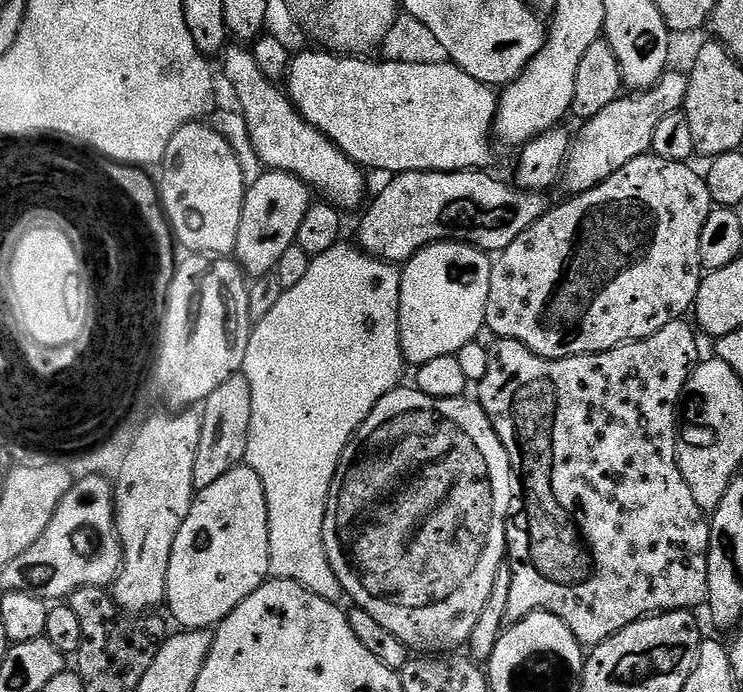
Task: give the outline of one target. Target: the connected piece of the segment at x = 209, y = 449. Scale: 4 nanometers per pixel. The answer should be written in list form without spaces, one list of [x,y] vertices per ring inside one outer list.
[[[243,374],[226,378],[226,382],[222,382],[222,386],[204,400],[200,425],[202,434],[198,438],[198,454],[194,458],[194,486],[197,490],[211,486],[222,478],[222,474],[230,474],[230,470],[245,463],[250,434],[250,382],[246,382]]]

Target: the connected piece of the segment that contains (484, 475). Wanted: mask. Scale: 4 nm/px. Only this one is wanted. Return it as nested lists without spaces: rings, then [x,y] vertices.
[[[415,386],[404,387],[396,387],[378,401],[366,422],[362,422],[362,426],[352,435],[352,440],[342,454],[328,495],[328,509],[324,519],[324,549],[330,558],[334,574],[338,574],[338,582],[342,582],[345,597],[349,601],[353,600],[351,603],[355,607],[366,610],[366,614],[386,626],[386,630],[390,630],[390,634],[394,634],[394,638],[398,638],[413,653],[452,654],[467,645],[474,625],[482,615],[482,606],[486,606],[486,598],[490,598],[490,590],[494,590],[498,566],[505,563],[510,535],[508,507],[512,504],[514,469],[506,454],[506,446],[502,446],[484,407],[475,399],[439,400],[422,394]]]

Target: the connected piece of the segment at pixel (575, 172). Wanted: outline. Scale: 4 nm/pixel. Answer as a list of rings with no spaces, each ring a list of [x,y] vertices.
[[[665,71],[654,87],[621,95],[619,100],[610,102],[610,106],[606,106],[602,114],[587,120],[583,125],[584,133],[577,144],[575,141],[562,173],[562,184],[569,188],[569,193],[588,192],[610,178],[610,174],[622,170],[626,162],[634,162],[634,158],[647,156],[652,152],[654,130],[658,130],[658,122],[662,122],[662,118],[672,112],[681,111],[686,102],[688,77],[683,71],[672,71]]]

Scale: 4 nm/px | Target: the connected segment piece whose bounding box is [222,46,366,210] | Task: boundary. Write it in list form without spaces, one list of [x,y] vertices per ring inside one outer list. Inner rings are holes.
[[[232,47],[222,56],[224,76],[240,103],[238,111],[246,118],[246,126],[250,130],[250,138],[254,142],[260,163],[273,172],[289,172],[290,175],[297,176],[319,195],[321,192],[324,195],[321,197],[327,198],[341,209],[359,209],[365,203],[365,169],[354,163],[333,140],[327,140],[319,130],[300,117],[287,95],[281,89],[279,92],[276,89],[279,87],[268,80],[266,74],[262,74],[251,47]]]

